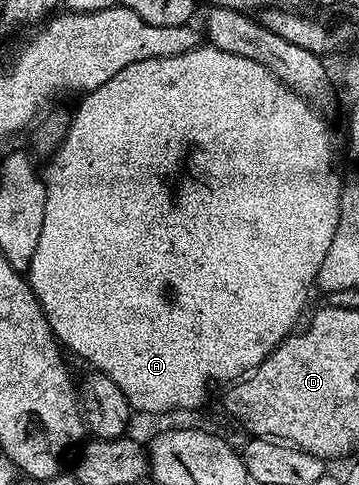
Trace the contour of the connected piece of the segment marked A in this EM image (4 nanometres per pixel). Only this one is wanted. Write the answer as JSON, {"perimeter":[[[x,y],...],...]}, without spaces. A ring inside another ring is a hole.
{"perimeter":[[[206,44],[196,50],[189,50],[180,56],[171,58],[153,58],[144,60],[136,64],[128,64],[124,72],[116,72],[108,84],[100,84],[100,88],[90,91],[81,99],[82,102],[75,112],[74,118],[69,119],[66,128],[66,137],[63,138],[58,149],[53,151],[49,159],[50,167],[44,170],[44,181],[46,183],[46,203],[44,204],[44,228],[40,232],[40,245],[36,247],[36,253],[32,255],[30,269],[28,271],[28,281],[30,289],[38,298],[38,303],[42,306],[42,311],[46,313],[46,319],[50,325],[50,331],[59,343],[67,351],[71,350],[78,358],[83,358],[97,373],[108,376],[124,392],[124,396],[130,402],[135,411],[144,413],[167,413],[170,410],[198,410],[205,407],[206,397],[210,394],[213,386],[225,387],[243,376],[249,375],[259,364],[266,359],[269,354],[286,339],[295,329],[294,321],[302,314],[302,309],[306,306],[306,297],[310,294],[310,286],[317,283],[320,263],[324,256],[328,256],[328,247],[332,245],[332,236],[336,232],[336,224],[340,216],[340,196],[342,187],[340,177],[334,171],[334,146],[330,143],[330,130],[326,127],[326,122],[317,114],[315,107],[306,99],[301,98],[294,90],[290,89],[268,68],[256,64],[256,60],[248,60],[244,56],[236,56],[232,52],[220,52],[213,46]]]}

